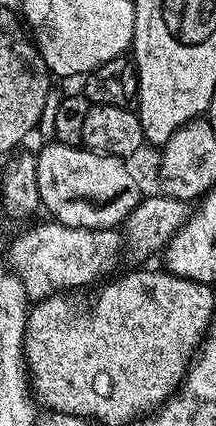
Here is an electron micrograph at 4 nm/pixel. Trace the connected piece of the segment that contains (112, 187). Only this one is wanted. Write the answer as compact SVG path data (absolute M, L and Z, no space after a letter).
M54 140L51 146L37 151L36 184L40 188L40 203L51 219L72 228L92 228L93 230L112 230L121 227L138 206L138 182L127 163L114 154L100 154L97 150L88 150L76 146L65 146Z

